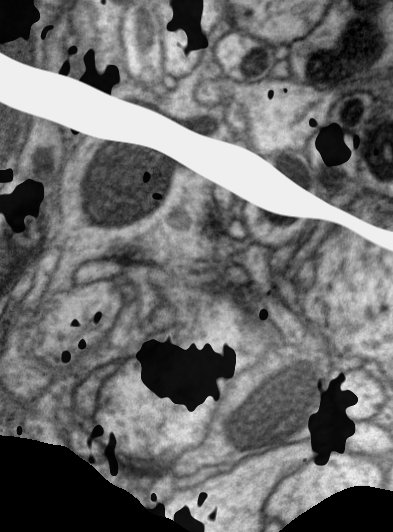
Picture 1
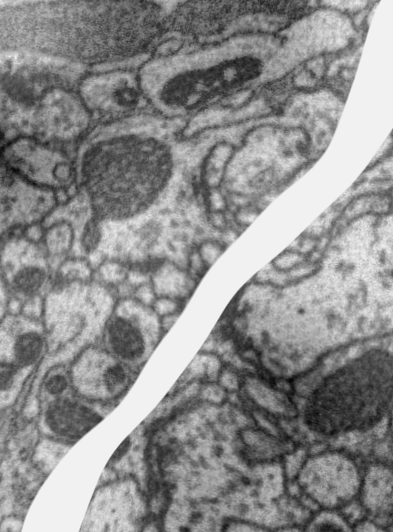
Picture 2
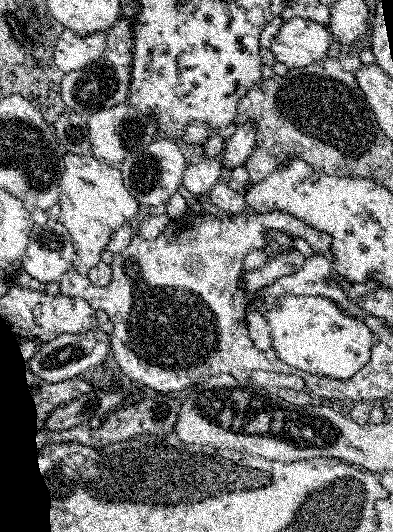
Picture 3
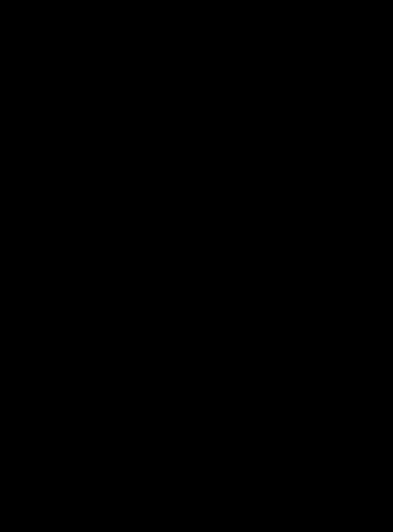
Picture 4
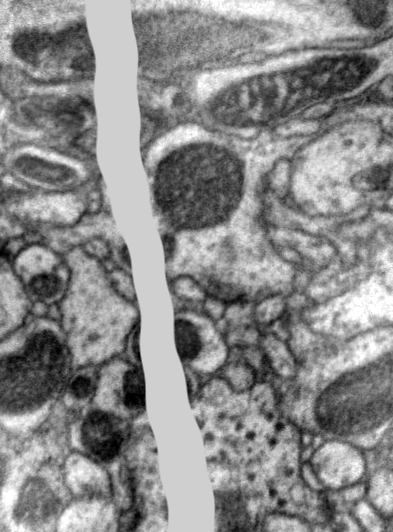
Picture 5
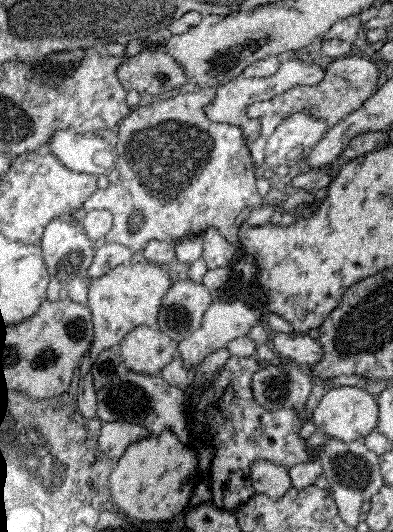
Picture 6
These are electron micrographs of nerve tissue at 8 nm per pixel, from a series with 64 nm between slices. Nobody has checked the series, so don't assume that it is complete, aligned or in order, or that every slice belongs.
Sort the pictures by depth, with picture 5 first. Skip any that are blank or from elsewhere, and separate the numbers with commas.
5, 3, 1, 2, 6

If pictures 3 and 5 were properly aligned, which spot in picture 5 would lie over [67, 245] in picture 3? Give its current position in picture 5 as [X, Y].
[63, 279]

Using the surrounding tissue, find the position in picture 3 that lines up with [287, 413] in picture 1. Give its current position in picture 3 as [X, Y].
[334, 105]

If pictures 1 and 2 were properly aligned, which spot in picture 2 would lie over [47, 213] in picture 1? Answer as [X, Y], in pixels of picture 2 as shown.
[162, 107]

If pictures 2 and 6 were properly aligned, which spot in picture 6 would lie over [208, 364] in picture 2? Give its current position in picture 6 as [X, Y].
[232, 318]

